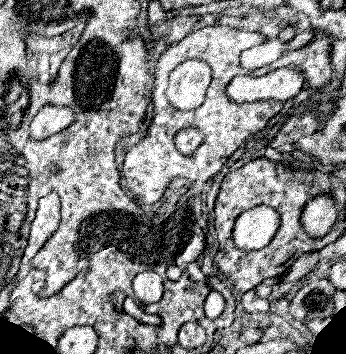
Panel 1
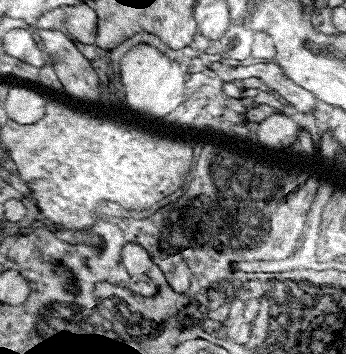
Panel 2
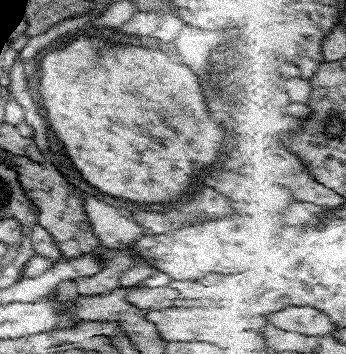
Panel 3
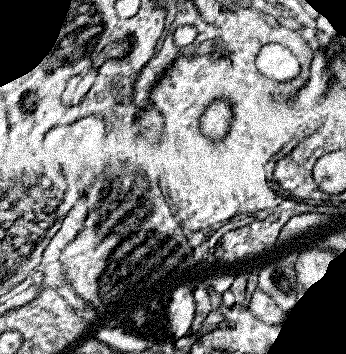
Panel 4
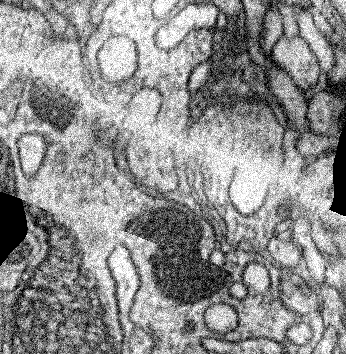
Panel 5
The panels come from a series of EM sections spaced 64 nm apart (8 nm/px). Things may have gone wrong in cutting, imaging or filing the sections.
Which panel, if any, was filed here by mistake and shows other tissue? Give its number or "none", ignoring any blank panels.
3

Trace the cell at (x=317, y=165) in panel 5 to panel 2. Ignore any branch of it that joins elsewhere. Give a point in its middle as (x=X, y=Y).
(x=213, y=16)

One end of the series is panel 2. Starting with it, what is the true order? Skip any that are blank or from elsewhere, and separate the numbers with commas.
2, 4, 1, 5

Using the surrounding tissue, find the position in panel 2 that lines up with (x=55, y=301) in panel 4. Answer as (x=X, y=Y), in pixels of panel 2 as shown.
(x=328, y=226)

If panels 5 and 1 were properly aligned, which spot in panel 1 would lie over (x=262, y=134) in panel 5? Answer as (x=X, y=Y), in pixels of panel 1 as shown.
(x=322, y=201)

